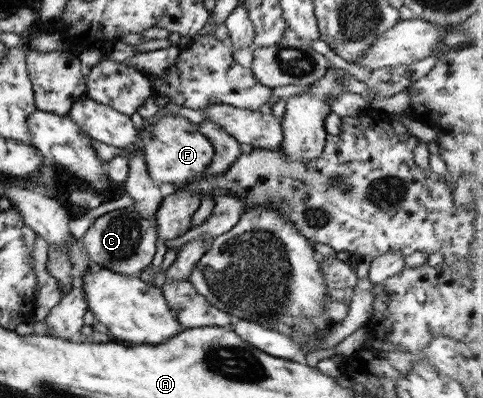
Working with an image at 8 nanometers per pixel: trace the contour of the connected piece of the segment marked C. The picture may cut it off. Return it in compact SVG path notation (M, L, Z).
M120 208L94 219L82 238L82 244L88 252L91 265L130 275L150 265L156 239L152 219L143 219L132 208Z

